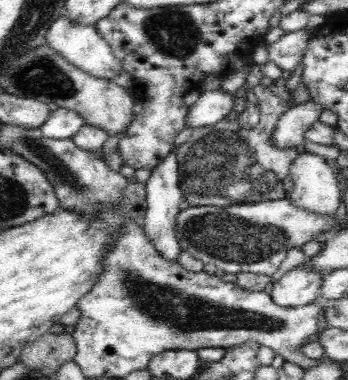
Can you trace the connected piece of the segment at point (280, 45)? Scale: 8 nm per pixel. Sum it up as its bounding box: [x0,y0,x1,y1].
[268,28,315,73]

